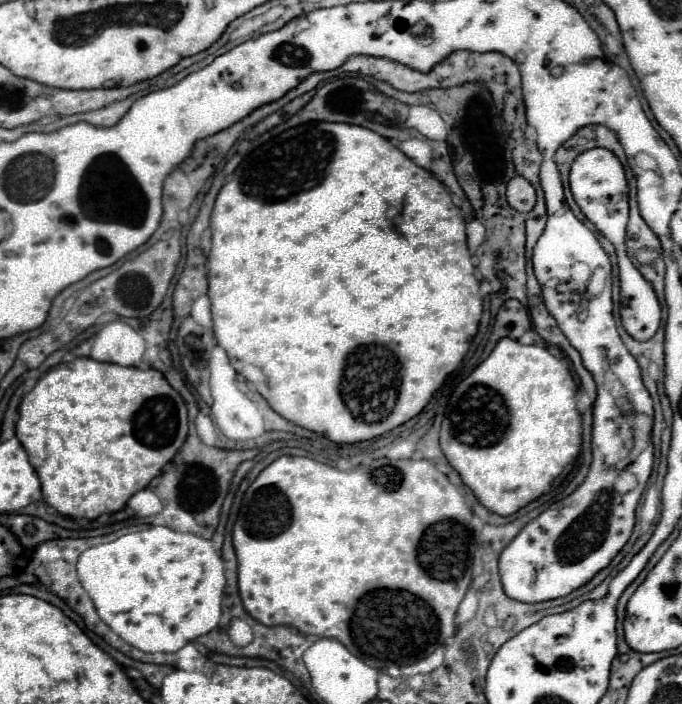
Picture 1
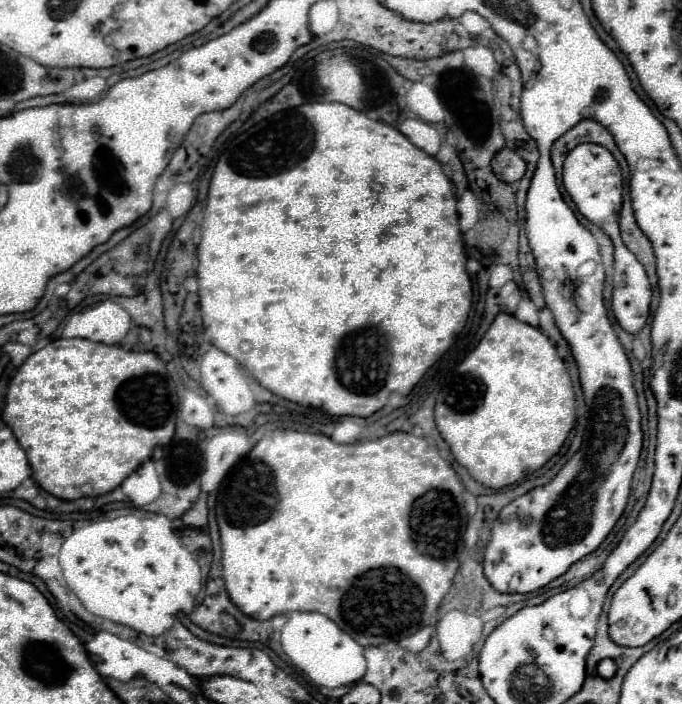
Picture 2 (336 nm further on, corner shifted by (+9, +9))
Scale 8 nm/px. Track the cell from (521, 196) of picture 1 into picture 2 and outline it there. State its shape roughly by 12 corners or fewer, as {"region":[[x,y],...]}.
{"region":[[511,149],[493,157],[493,173],[505,183],[525,175],[525,161]]}

